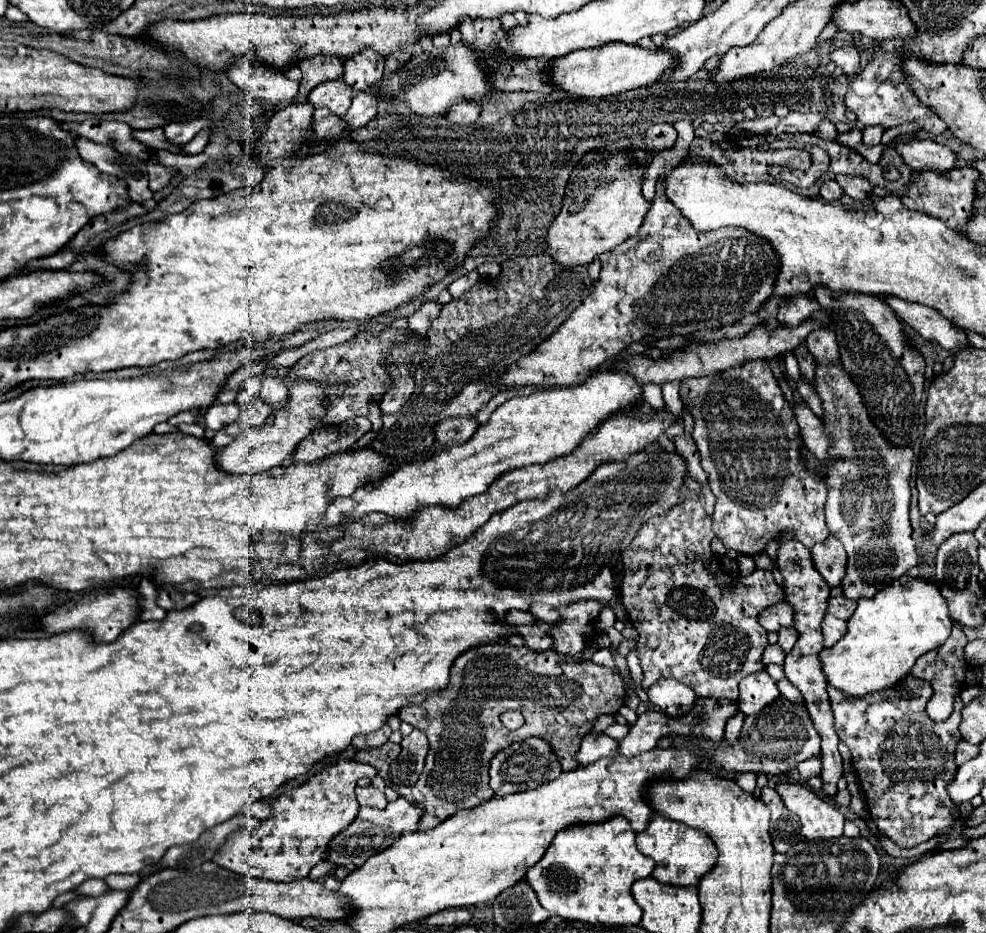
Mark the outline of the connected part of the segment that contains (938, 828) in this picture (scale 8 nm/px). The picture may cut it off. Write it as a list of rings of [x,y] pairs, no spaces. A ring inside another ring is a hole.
[[[914,675],[904,677],[894,687],[878,693],[868,693],[864,697],[850,697],[844,691],[828,685],[830,705],[836,721],[834,729],[852,751],[852,765],[864,791],[870,817],[874,819],[876,827],[884,835],[888,835],[898,847],[916,847],[936,835],[942,835],[946,829],[960,825],[964,819],[960,805],[956,805],[946,791],[946,787],[954,781],[958,769],[954,763],[954,751],[956,743],[962,739],[962,735],[958,735],[958,727],[962,723],[964,703],[960,697],[956,697],[952,717],[936,723],[926,713],[926,697],[930,697],[930,693],[932,689],[926,689],[926,683],[922,679],[916,679]]]

